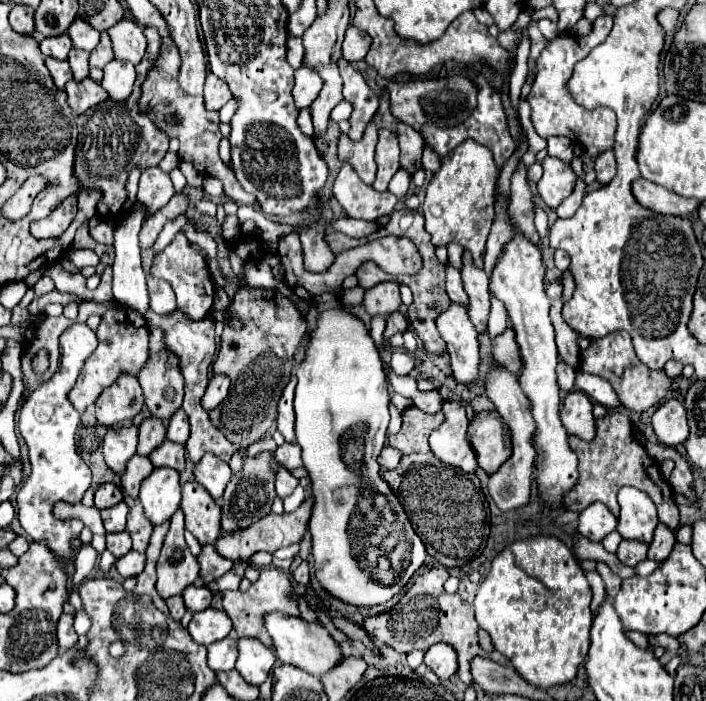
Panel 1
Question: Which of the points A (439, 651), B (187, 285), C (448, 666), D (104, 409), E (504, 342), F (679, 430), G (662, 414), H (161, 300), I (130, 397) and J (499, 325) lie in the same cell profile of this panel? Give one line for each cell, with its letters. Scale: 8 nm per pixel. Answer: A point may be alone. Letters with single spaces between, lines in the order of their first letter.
A C
B
D I
E
F G
H
J

